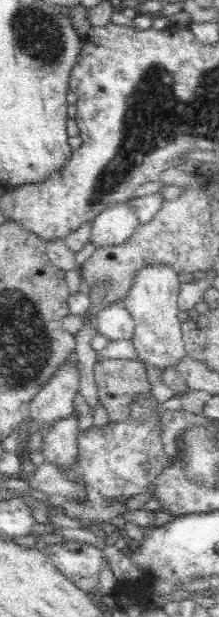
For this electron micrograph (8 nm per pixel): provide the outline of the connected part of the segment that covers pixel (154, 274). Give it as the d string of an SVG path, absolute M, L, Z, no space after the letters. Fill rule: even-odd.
M167 267L145 268L135 276L135 284L130 289L129 296L122 300L127 312L135 321L135 332L131 342L138 358L158 369L175 367L186 356L180 329L182 316L176 301L181 278L184 278L183 274Z

